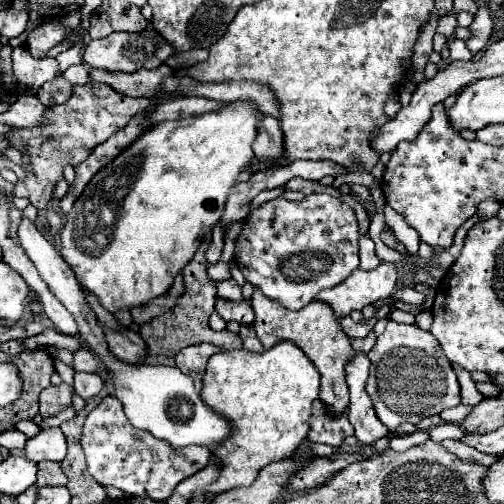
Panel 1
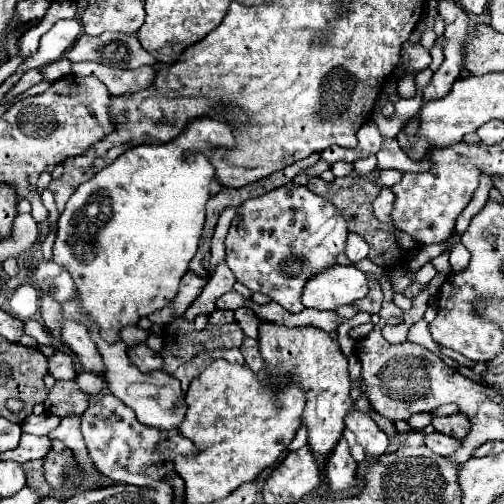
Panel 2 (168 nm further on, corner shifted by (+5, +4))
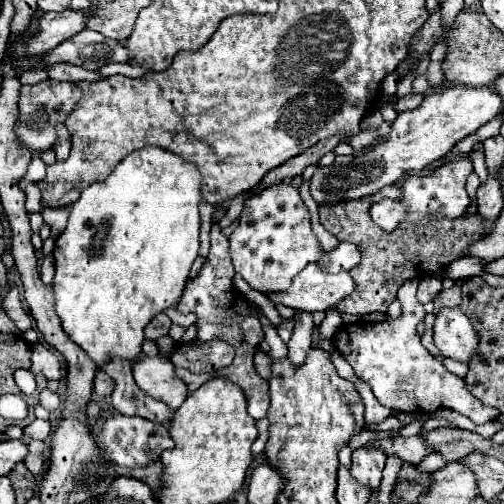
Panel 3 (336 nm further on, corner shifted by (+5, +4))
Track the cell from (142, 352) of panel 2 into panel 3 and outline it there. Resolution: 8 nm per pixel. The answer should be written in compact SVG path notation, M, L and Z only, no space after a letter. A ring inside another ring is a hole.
M140 356L132 364L132 374L136 384L152 398L166 402L170 408L180 408L188 398L186 384L174 374L174 366L168 358L162 356Z

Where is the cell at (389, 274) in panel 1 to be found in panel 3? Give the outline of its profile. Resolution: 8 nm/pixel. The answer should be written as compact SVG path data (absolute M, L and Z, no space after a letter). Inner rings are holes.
M308 264L298 276L294 276L286 292L268 292L266 296L274 304L316 312L334 308L352 290L354 280L348 272L324 274L316 264Z

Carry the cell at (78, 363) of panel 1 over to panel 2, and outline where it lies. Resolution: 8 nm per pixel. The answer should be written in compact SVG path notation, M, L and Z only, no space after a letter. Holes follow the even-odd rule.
M56 350L54 356L48 360L48 372L56 380L74 380L76 368L74 368L74 356L70 352Z

